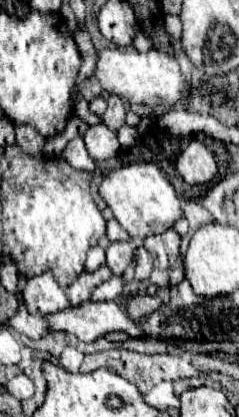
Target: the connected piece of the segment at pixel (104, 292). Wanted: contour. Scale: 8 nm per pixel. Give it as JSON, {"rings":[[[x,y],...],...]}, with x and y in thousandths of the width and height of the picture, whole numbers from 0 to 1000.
{"rings":[[[469,659],[452,674],[435,674],[427,683],[410,683],[393,698],[385,698],[385,722],[485,722],[502,707],[510,707],[510,664],[485,664]]]}

